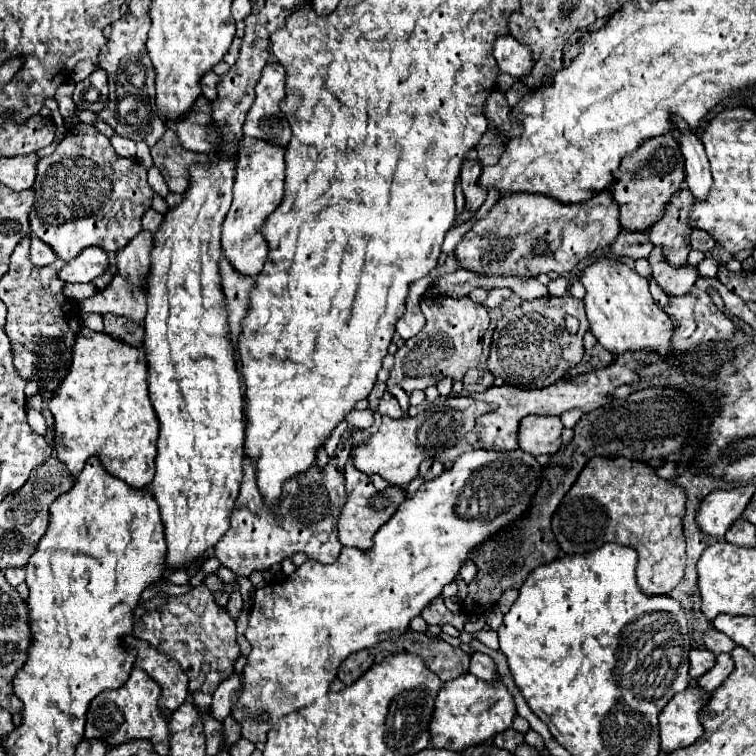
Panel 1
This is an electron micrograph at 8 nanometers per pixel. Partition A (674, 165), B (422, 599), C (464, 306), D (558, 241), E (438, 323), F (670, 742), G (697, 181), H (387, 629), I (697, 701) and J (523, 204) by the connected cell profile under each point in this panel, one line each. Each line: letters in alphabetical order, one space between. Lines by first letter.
A
B H
C E
D J
F I
G

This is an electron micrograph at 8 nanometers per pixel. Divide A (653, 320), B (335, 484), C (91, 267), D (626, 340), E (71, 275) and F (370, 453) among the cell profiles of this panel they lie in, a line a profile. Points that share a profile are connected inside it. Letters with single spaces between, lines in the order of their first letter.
A D
B
C E
F

